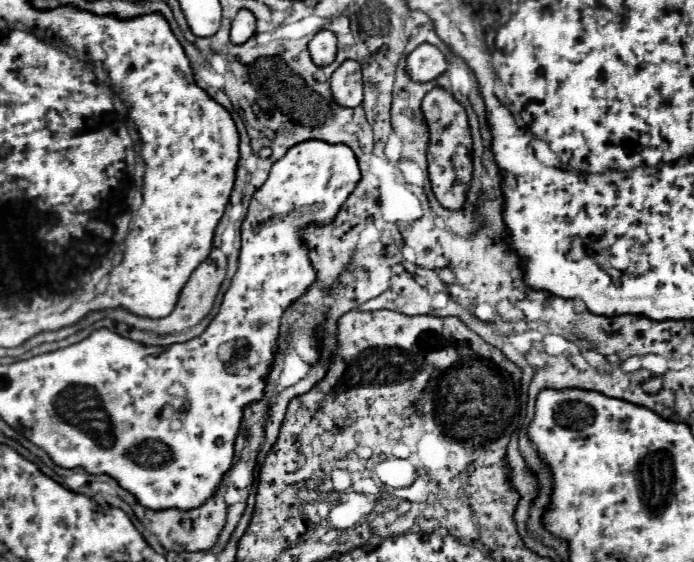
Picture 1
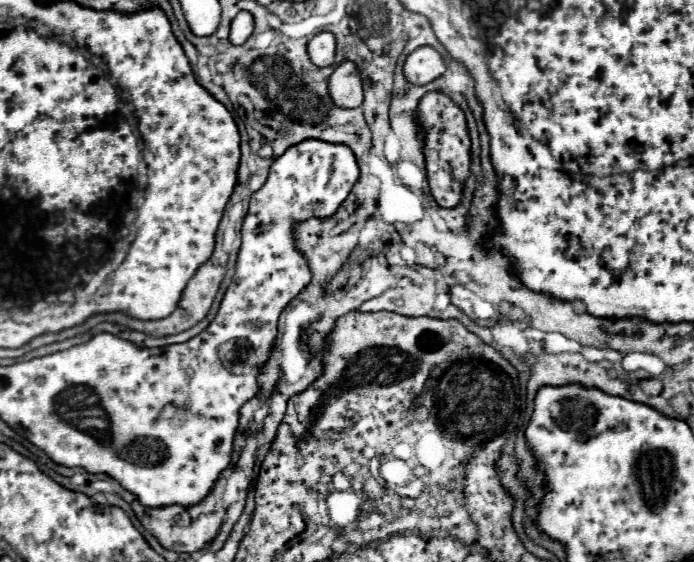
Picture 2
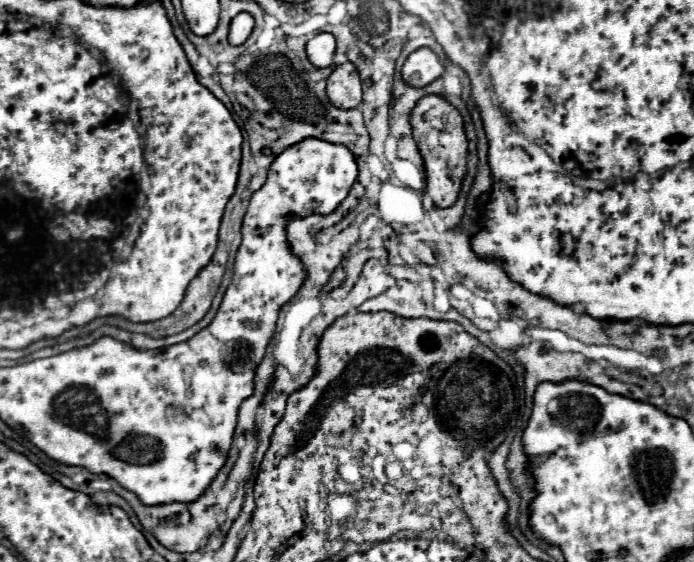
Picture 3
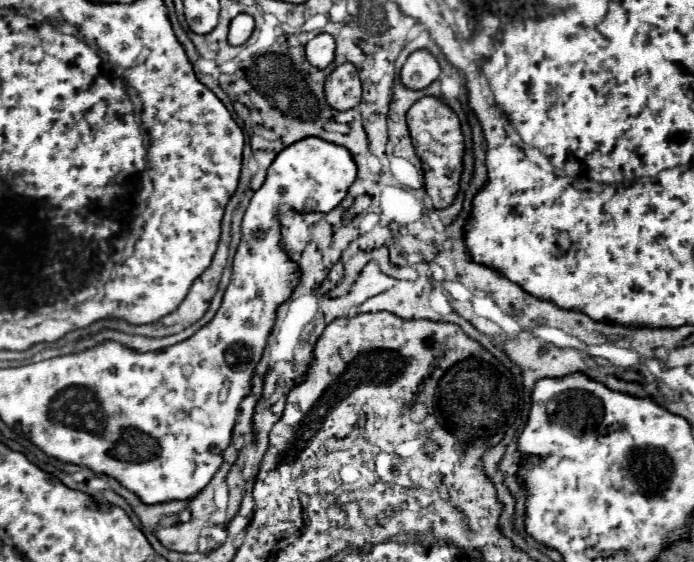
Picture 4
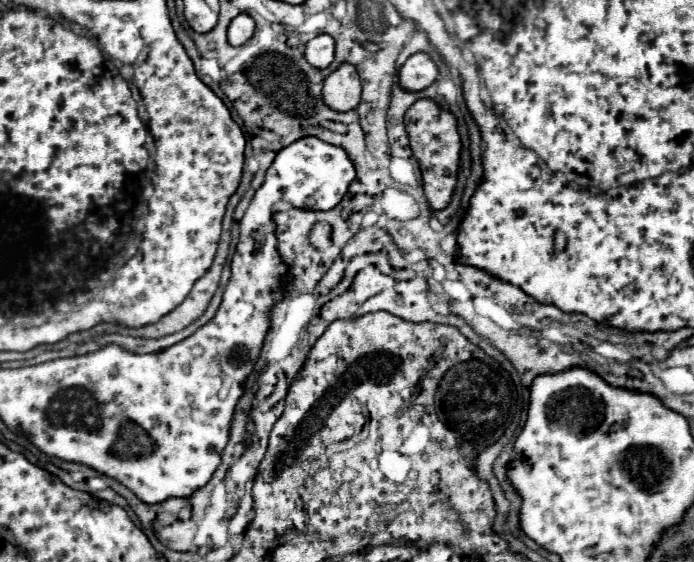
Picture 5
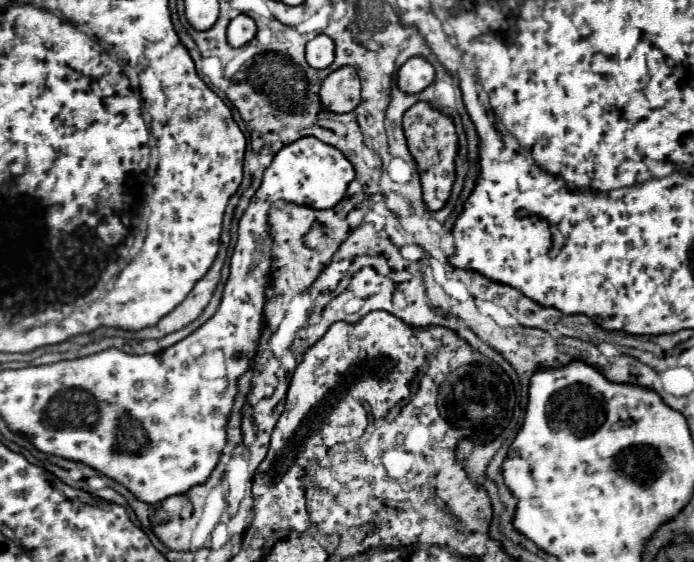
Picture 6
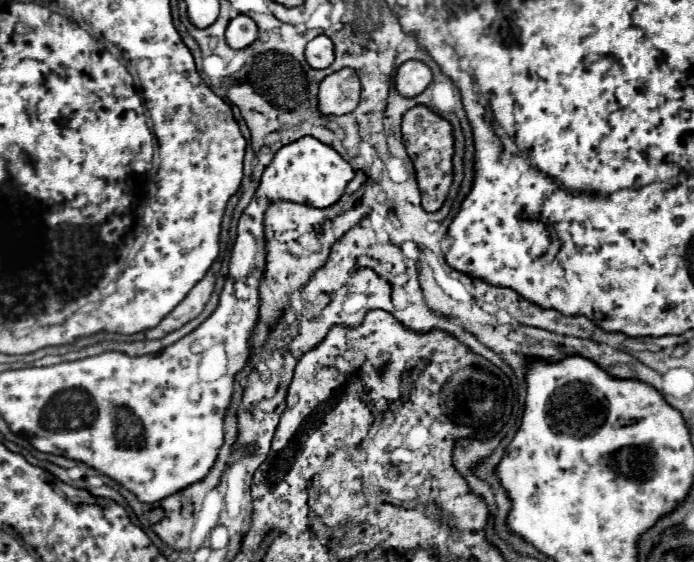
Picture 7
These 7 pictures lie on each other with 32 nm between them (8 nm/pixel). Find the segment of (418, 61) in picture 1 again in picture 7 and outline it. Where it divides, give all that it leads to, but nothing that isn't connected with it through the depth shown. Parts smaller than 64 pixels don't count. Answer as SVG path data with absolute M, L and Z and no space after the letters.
M408 60L404 62L394 76L394 84L396 84L396 92L404 98L412 98L418 96L420 92L426 90L426 86L432 80L432 72L426 64L416 62L416 60Z

